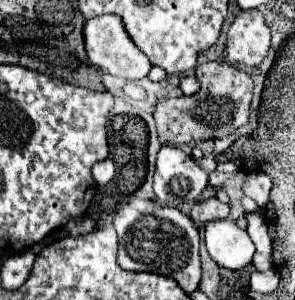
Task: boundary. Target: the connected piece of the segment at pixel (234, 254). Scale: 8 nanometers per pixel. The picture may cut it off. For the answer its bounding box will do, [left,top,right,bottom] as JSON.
[205,221,255,269]

